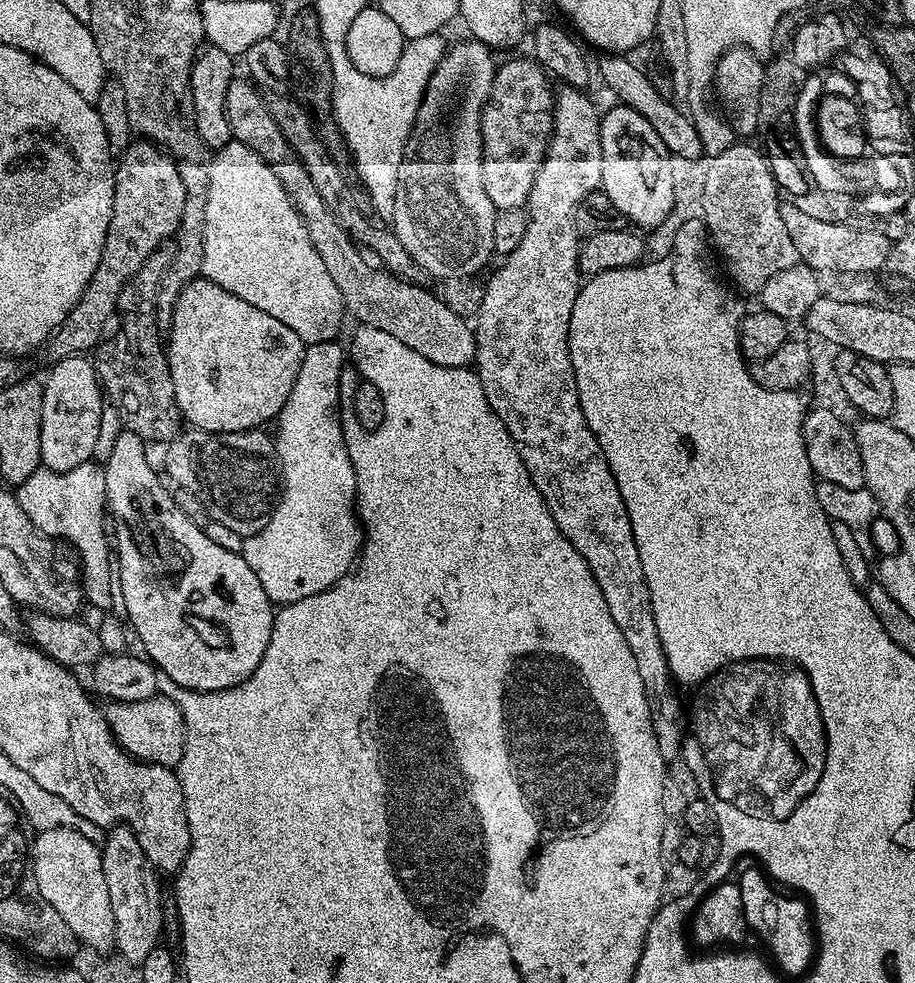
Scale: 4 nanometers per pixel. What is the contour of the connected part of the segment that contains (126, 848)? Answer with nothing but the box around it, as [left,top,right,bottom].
[100,826,165,966]

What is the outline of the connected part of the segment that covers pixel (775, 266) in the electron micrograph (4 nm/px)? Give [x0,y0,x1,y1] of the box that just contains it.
[700,142,799,294]

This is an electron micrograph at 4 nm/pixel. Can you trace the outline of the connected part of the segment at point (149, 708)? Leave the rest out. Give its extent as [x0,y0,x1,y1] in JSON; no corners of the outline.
[103,694,186,769]

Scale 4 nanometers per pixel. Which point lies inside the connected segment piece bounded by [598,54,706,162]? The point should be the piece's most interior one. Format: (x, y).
(632, 86)

